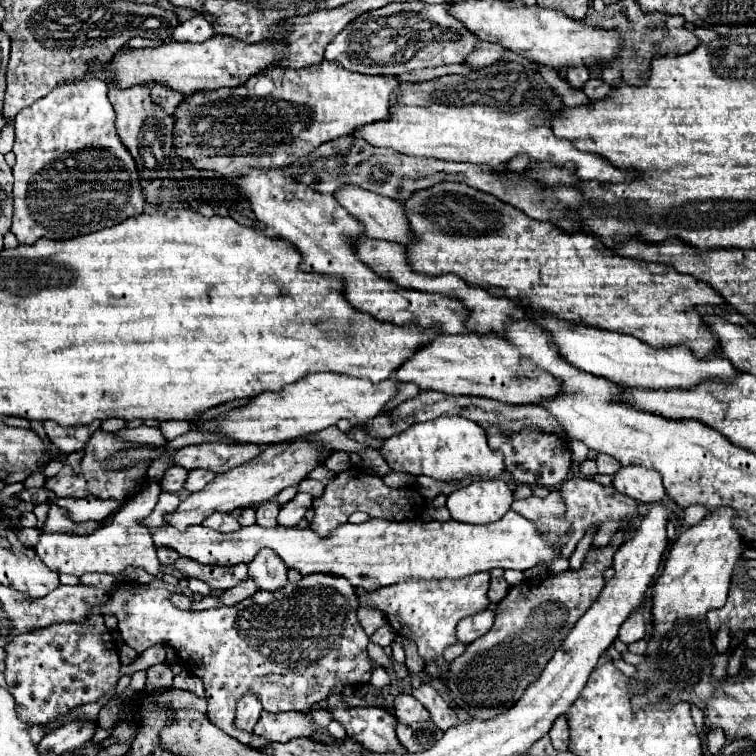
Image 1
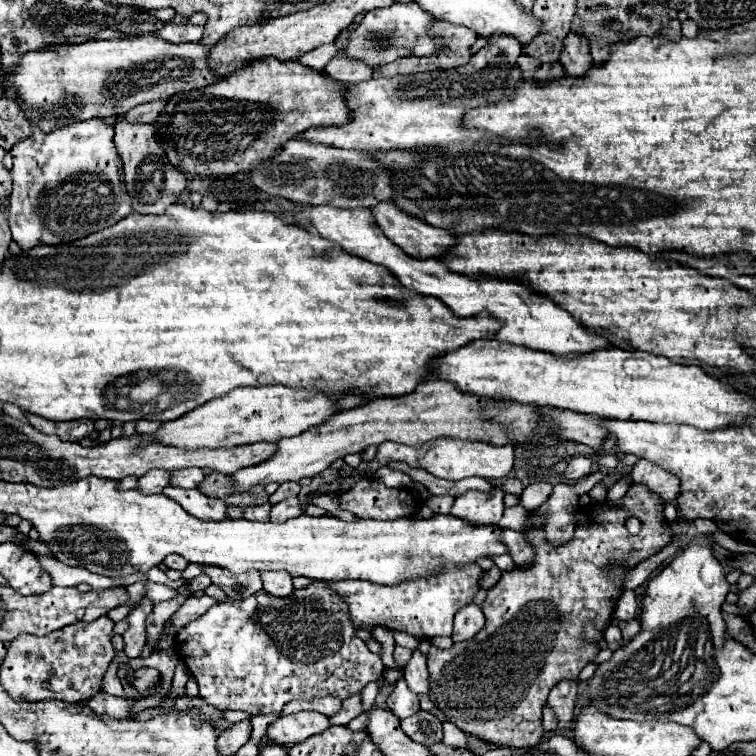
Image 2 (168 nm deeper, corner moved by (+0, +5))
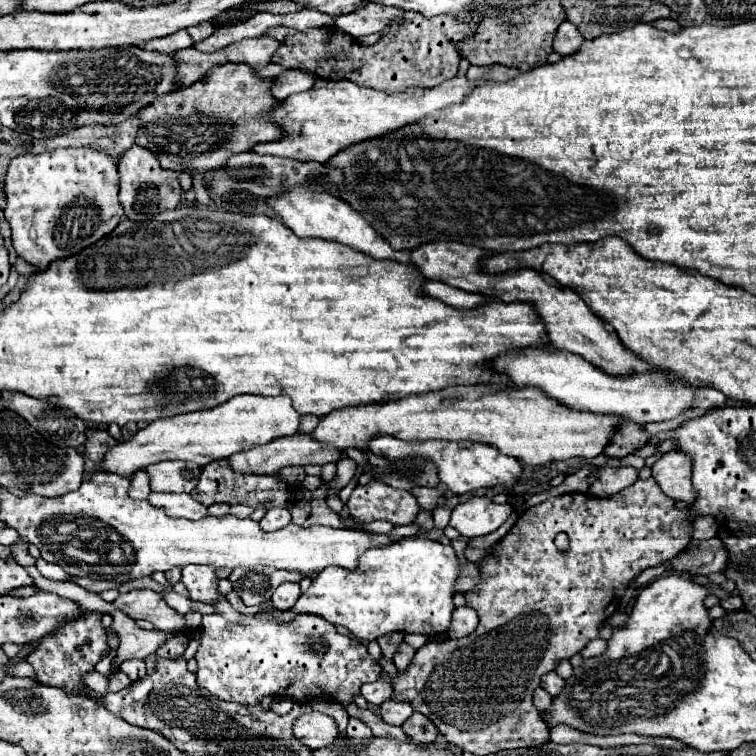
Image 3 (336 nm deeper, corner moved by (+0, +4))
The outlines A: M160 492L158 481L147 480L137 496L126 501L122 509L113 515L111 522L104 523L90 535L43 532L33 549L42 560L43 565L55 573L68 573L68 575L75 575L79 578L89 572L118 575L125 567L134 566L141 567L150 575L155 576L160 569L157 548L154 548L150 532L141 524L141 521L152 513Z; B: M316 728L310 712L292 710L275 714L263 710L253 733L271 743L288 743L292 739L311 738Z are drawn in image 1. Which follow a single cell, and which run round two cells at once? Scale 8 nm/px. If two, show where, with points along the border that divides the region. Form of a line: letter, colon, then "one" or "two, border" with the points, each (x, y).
A: one
B: one

